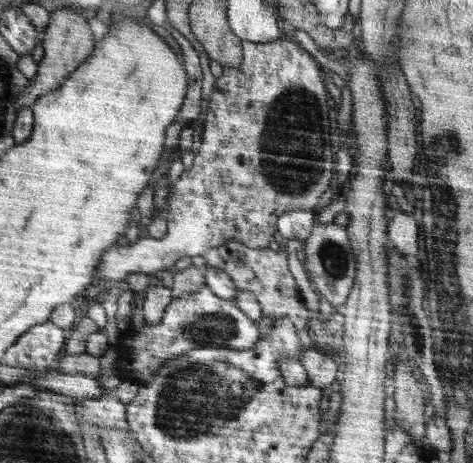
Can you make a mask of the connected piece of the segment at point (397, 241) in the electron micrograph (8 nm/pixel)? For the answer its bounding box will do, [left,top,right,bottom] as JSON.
[389,212,419,258]

